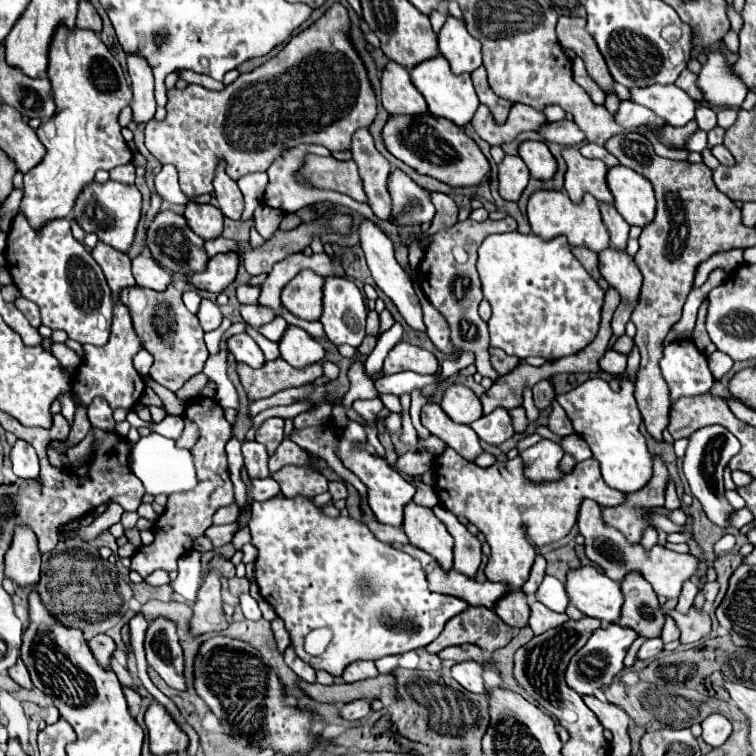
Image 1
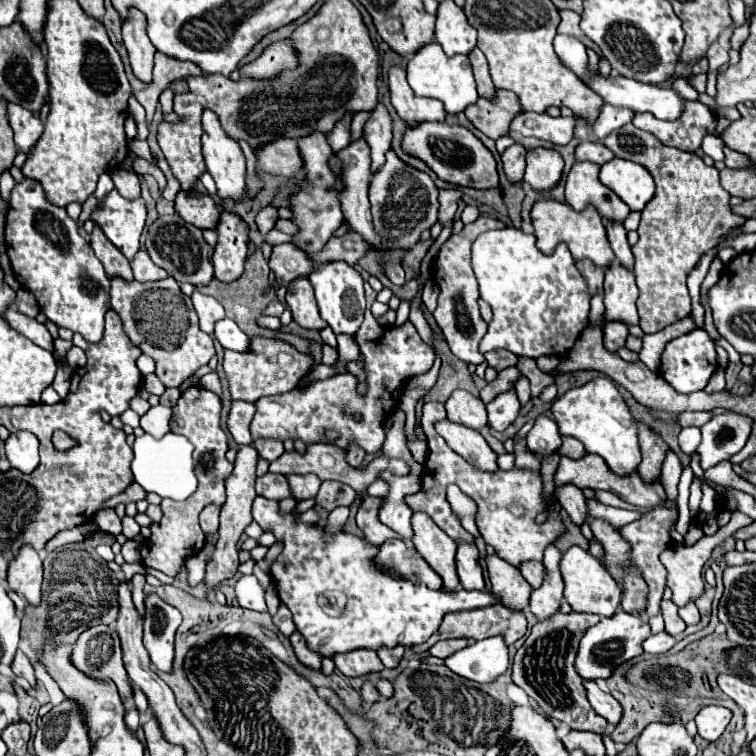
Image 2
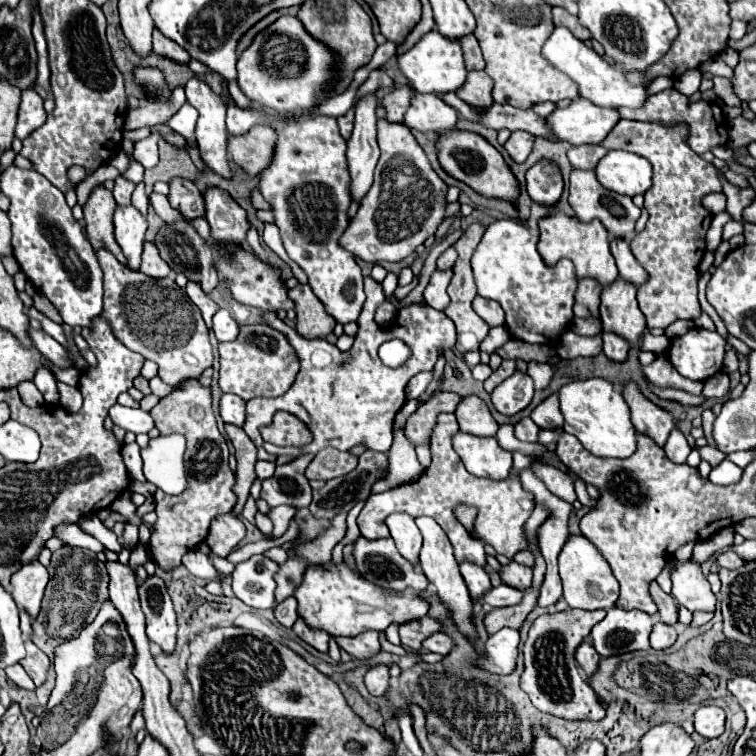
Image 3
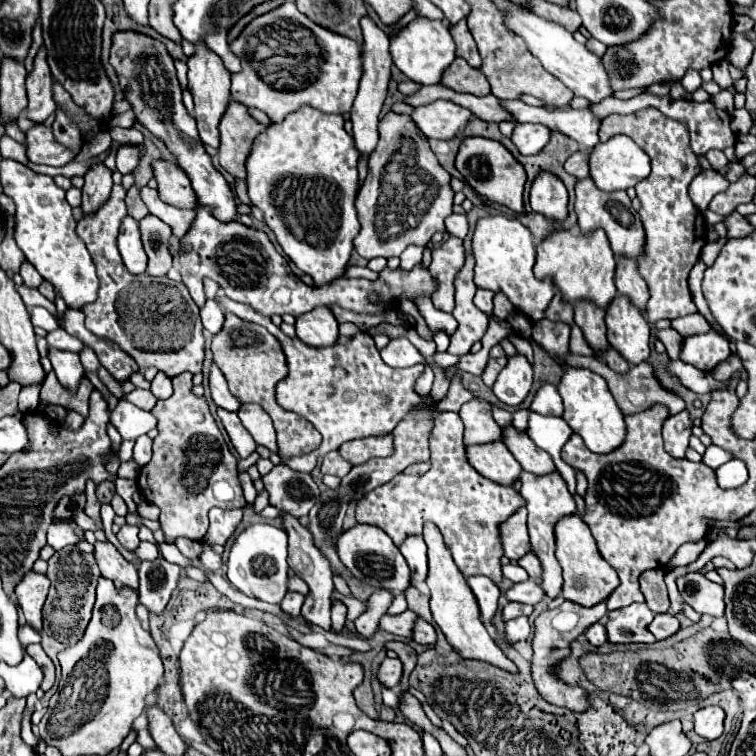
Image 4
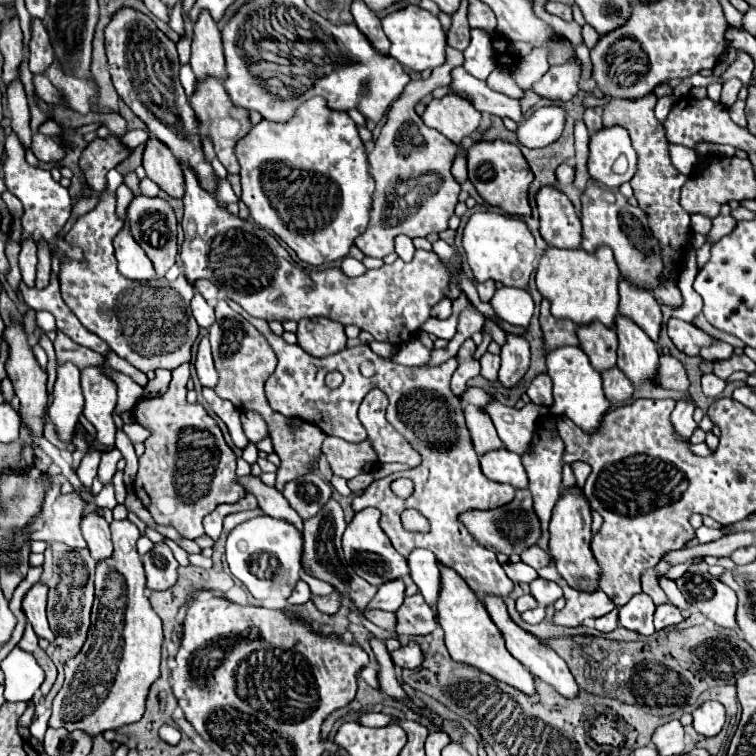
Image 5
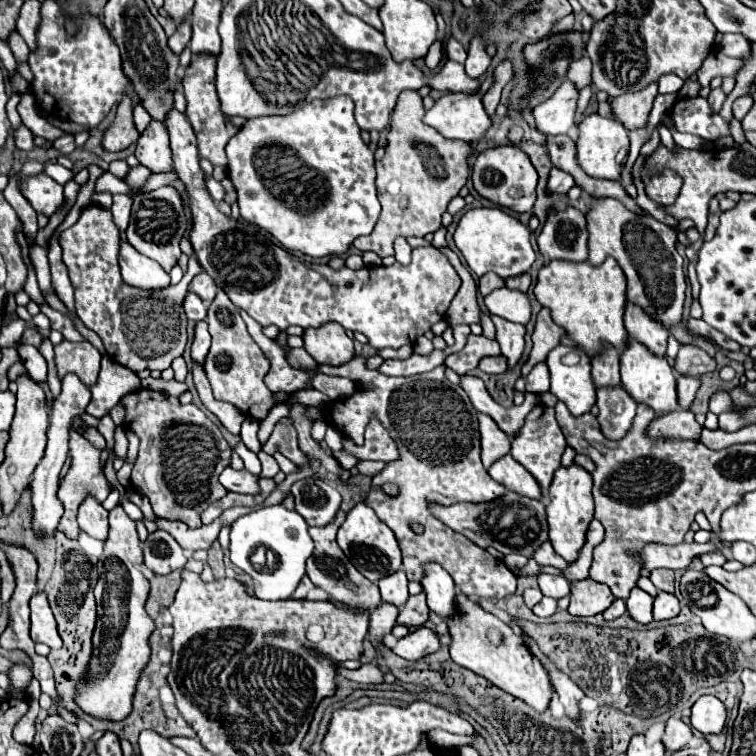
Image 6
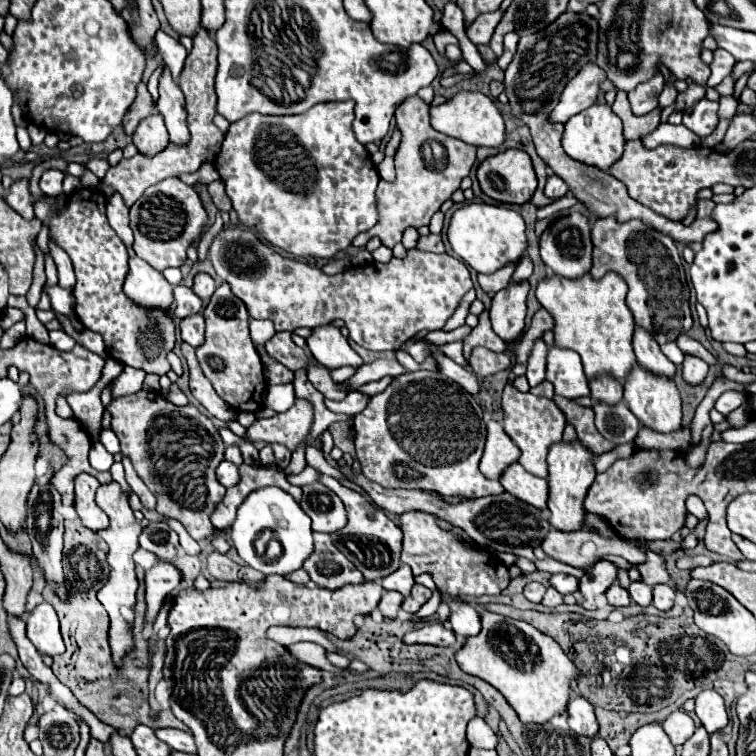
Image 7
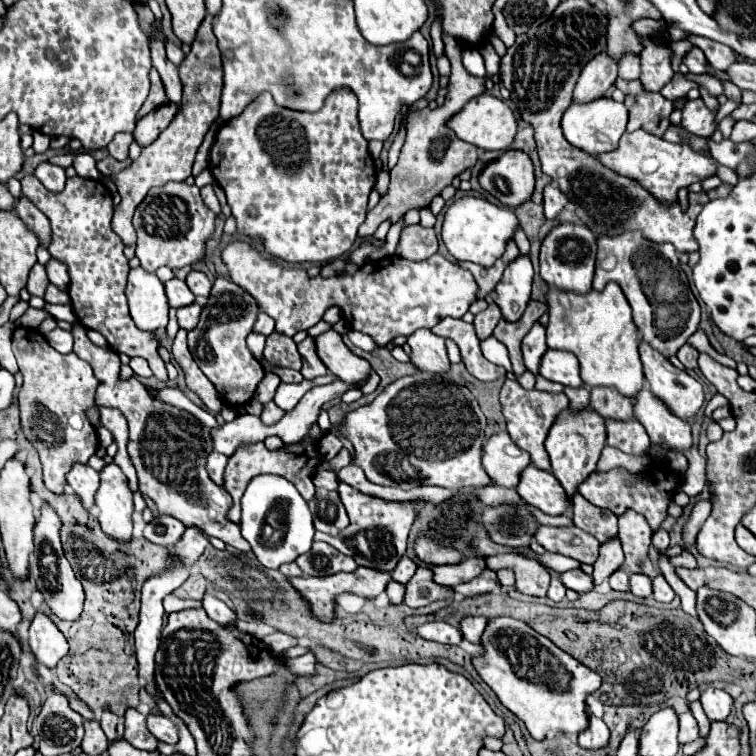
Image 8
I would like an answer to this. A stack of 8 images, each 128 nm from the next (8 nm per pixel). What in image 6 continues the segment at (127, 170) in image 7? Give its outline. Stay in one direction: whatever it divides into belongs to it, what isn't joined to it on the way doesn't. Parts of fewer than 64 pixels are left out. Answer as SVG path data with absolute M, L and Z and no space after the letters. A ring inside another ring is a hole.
M192 58L192 64L186 68L186 78L182 80L184 86L184 96L188 102L186 116L196 132L198 138L198 150L200 158L208 158L212 164L224 164L226 166L226 144L228 140L238 132L236 126L230 124L228 116L220 110L220 100L216 94L216 58ZM144 166L130 168L130 172L128 172L128 178L126 178L126 184L130 184L132 188L140 188L140 186L146 182L146 178L148 178L150 174L152 174L152 172L150 172L148 168L144 168Z

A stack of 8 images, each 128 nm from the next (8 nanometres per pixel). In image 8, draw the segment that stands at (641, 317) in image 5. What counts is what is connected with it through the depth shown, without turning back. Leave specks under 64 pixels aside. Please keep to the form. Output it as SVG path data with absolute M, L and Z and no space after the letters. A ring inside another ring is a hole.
M640 342L640 360L644 368L646 386L666 402L666 406L680 418L692 420L704 402L702 384L678 370L666 356L658 350Z

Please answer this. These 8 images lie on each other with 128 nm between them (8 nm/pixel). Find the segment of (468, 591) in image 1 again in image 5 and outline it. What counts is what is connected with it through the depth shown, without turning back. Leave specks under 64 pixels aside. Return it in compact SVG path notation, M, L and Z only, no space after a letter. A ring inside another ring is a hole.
M366 508L352 518L352 522L346 526L346 532L342 536L342 550L344 550L346 562L360 578L364 578L374 586L408 576L406 558L394 550L388 536L382 532L378 520L380 520L380 512L376 508Z

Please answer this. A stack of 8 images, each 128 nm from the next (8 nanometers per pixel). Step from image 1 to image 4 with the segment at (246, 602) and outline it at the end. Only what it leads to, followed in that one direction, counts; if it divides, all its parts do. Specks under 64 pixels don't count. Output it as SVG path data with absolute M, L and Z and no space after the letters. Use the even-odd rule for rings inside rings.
M254 524L246 528L234 542L230 556L228 556L228 580L240 592L250 598L258 598L268 604L280 604L286 596L286 582L288 582L288 542L286 532L278 530L268 524Z

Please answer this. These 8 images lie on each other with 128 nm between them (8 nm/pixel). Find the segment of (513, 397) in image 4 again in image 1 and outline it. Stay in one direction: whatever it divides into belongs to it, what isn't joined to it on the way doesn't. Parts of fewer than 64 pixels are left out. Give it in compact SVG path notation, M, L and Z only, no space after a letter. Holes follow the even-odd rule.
M494 410L492 414L482 416L476 422L472 422L470 428L478 434L480 440L492 446L500 446L514 434L512 420L508 418L508 410Z

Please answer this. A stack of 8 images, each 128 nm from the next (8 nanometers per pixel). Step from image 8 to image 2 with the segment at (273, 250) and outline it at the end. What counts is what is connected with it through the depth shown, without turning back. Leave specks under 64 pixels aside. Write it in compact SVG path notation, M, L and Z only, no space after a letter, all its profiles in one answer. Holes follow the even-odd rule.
M310 134L308 138L300 138L298 146L300 146L300 154L304 158L308 180L306 182L300 180L300 192L296 196L292 196L294 222L300 226L300 232L294 236L294 240L296 240L294 246L298 246L302 252L314 254L314 252L322 250L322 246L328 242L328 238L340 228L344 216L340 210L338 192L332 190L334 174L328 166L328 158L332 158L334 154L326 142L326 136L324 134ZM330 262L330 264L320 264L316 272L312 272L308 278L314 286L322 320L334 330L334 334L354 336L362 324L362 316L366 308L362 276L346 262Z

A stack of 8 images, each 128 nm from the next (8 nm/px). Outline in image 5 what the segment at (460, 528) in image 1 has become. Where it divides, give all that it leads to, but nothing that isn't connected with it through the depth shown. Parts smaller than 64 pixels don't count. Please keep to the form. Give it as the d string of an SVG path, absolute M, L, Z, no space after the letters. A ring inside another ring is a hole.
M486 596L486 598L484 598L484 606L486 606L486 610L488 610L492 622L496 624L496 628L498 628L500 634L504 636L504 642L506 642L508 652L510 652L516 660L520 660L520 664L524 664L526 670L532 670L532 674L538 674L544 682L548 682L550 686L554 686L562 696L566 696L566 698L576 698L576 696L578 696L578 684L576 684L574 676L570 674L566 662L564 662L552 648L544 646L536 636L532 636L532 634L524 632L520 626L516 626L516 624L510 620L510 616L508 616L508 612L506 612L506 606L504 606L504 600L502 600L500 596Z

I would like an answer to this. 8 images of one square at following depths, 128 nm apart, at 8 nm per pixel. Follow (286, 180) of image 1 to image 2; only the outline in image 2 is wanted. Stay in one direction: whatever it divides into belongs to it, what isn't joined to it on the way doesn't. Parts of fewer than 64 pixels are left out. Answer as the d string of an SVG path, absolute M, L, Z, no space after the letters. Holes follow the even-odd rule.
M346 116L346 128L334 128L330 134L328 134L328 144L332 150L336 150L336 154L348 146L350 142L350 120L352 116Z

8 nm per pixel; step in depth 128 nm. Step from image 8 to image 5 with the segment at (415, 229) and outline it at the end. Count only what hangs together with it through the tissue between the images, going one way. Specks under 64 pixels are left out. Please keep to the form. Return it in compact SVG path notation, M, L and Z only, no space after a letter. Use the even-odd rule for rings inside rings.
M488 320L488 322L486 322L486 326L484 326L484 330L492 334L492 338L494 338L494 342L496 342L498 346L504 346L504 344L506 344L506 332L504 332L504 330L500 330L494 322L490 322L490 320Z

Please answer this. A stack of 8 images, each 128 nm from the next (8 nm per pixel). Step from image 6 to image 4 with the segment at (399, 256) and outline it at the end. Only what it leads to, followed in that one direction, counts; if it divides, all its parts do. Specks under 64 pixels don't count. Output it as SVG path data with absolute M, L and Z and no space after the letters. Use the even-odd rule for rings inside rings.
M408 246L408 248L400 254L400 268L402 268L402 270L412 270L416 264L422 262L422 252L424 252L423 247Z

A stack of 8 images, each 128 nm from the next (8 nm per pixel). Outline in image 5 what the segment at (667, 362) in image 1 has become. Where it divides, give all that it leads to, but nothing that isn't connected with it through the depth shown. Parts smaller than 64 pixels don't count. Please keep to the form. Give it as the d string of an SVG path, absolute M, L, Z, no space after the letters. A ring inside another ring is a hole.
M714 340L712 344L704 346L704 348L700 350L698 356L700 356L704 362L718 362L718 360L726 360L726 358L730 358L732 354L734 354L734 348L732 348L730 344Z

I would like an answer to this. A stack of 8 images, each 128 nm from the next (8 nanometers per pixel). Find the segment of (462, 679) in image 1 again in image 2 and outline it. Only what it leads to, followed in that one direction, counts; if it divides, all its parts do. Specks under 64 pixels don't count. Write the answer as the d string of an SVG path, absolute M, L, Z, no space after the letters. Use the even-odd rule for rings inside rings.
M500 636L474 642L472 646L452 654L444 662L454 674L480 684L496 680L510 668L508 646L504 644L504 640L500 640Z

